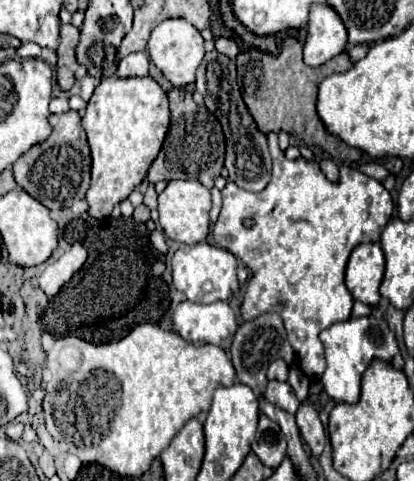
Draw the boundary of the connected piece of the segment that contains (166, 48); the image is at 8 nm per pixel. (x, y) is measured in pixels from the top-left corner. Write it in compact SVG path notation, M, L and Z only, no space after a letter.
M176 17L176 19L164 19L156 29L152 31L146 51L150 55L150 61L164 73L164 77L174 87L186 87L188 83L194 83L194 73L204 57L204 39L200 31L190 25L188 21Z

